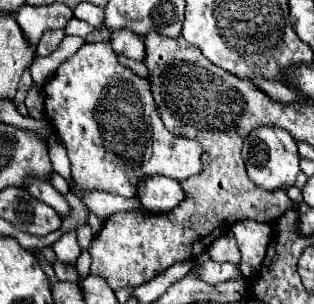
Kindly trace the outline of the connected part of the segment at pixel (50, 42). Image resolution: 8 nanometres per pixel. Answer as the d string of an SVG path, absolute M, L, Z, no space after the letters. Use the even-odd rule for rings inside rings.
M50 30L50 32L46 32L46 34L40 38L38 54L40 54L40 56L48 56L48 54L52 54L52 52L60 46L60 42L62 42L64 36L66 36L64 30Z

